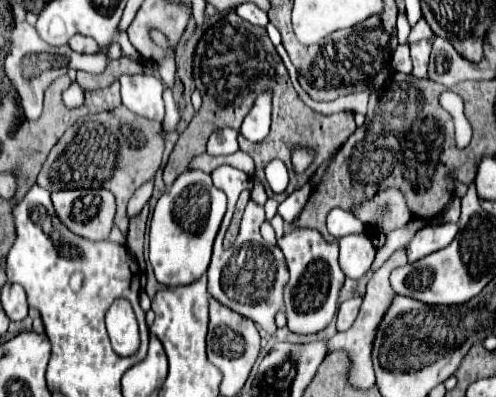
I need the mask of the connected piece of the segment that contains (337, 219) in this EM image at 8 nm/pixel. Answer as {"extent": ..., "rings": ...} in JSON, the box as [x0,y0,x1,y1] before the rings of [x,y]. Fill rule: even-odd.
{"extent":[326,208,366,239],"rings":[[[333,208],[326,217],[326,227],[332,237],[342,239],[344,235],[366,231],[364,223],[360,223],[352,213],[346,213],[340,208]]]}

